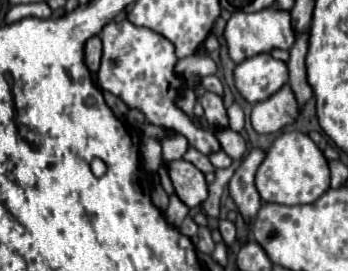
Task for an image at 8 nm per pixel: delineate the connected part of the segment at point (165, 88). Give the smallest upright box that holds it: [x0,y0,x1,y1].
[97,17,221,155]

